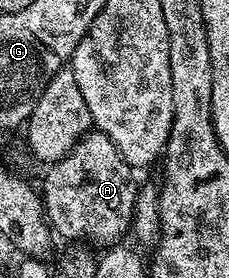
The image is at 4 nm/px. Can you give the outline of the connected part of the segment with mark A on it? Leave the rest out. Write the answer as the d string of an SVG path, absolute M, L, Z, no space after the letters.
M88 131L80 141L75 144L73 151L69 151L69 155L65 155L61 160L54 162L50 166L51 169L47 173L47 178L44 179L43 185L41 184L41 196L43 199L43 207L47 211L47 220L54 232L59 233L63 237L68 237L66 240L71 243L86 243L92 247L114 247L124 240L123 232L126 234L131 227L131 220L133 219L133 207L135 206L135 195L137 192L137 180L133 174L133 167L129 162L123 158L117 151L117 147L113 147L113 143L109 140L104 133L98 131Z

